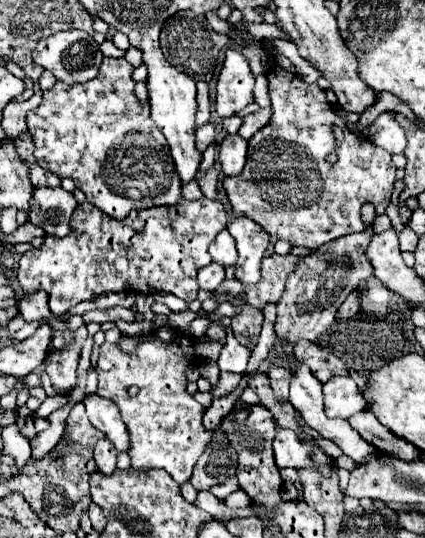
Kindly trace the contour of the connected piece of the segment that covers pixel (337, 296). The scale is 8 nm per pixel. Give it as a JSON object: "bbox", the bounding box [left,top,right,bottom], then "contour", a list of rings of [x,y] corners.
{"bbox":[276,234,372,350],"contour":[[[366,234],[342,236],[318,248],[314,254],[306,256],[304,264],[288,276],[286,290],[278,302],[276,318],[276,334],[282,336],[282,340],[286,340],[286,350],[292,350],[298,340],[316,342],[318,336],[322,336],[330,328],[336,310],[356,288],[356,284],[372,276],[372,264],[364,254],[368,240],[370,236]]]}

